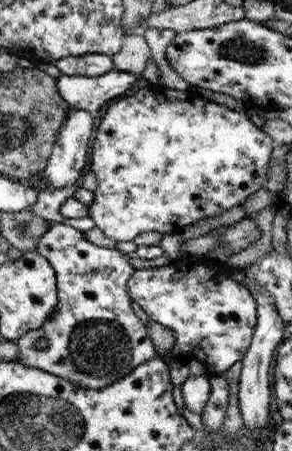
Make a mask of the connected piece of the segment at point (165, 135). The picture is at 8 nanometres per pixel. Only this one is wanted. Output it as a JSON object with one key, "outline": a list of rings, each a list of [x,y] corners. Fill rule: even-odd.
{"outline":[[[139,85],[130,94],[107,109],[98,126],[98,131],[96,131],[96,138],[92,143],[94,154],[90,167],[98,180],[98,185],[94,189],[94,201],[90,206],[90,215],[104,235],[117,242],[134,241],[136,235],[145,231],[159,231],[162,234],[181,233],[186,225],[194,225],[200,219],[207,219],[219,215],[231,207],[242,205],[251,193],[259,191],[266,180],[273,145],[273,139],[266,132],[262,133],[262,130],[260,131],[244,113],[232,111],[224,105],[218,105],[218,102],[210,103],[210,101],[202,99],[195,91],[181,91],[160,85],[154,87]]]}

